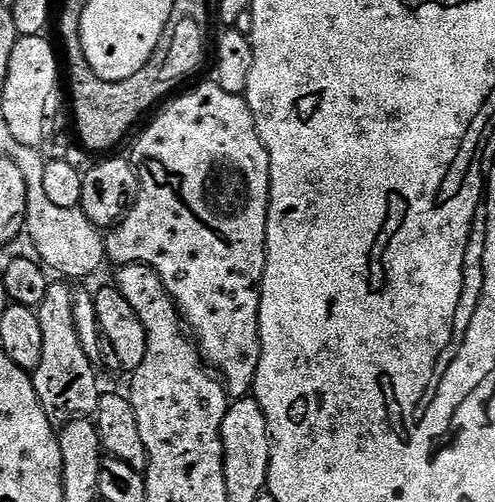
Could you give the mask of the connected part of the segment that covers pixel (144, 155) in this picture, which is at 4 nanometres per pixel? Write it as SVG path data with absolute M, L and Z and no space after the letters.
M208 82L185 96L180 96L169 108L161 107L155 113L156 121L136 140L136 145L130 153L136 166L136 174L140 177L140 192L132 207L128 209L123 220L119 221L107 233L104 241L104 251L113 265L149 264L162 278L166 290L172 296L180 315L184 317L194 343L200 349L200 359L209 369L218 373L224 391L229 397L247 396L252 391L254 374L258 370L260 357L260 280L264 276L266 266L266 222L268 221L268 195L270 194L270 158L266 146L256 129L248 101L243 95L235 96L222 90L214 82Z

